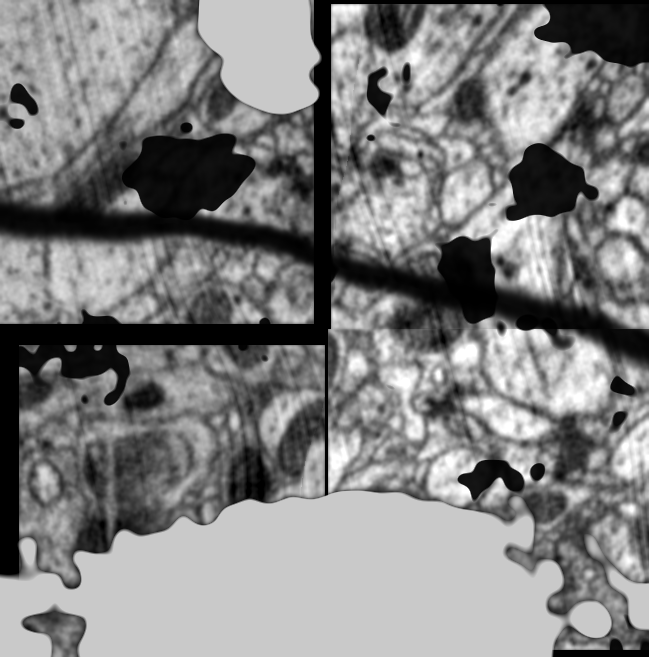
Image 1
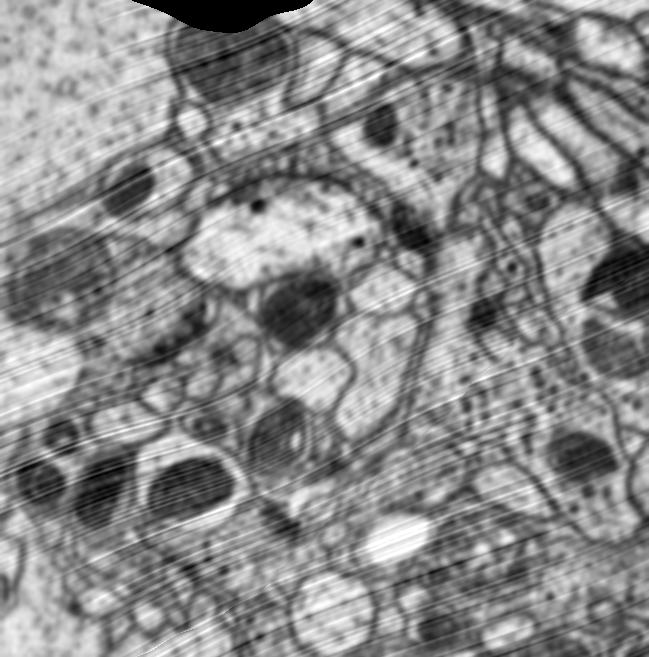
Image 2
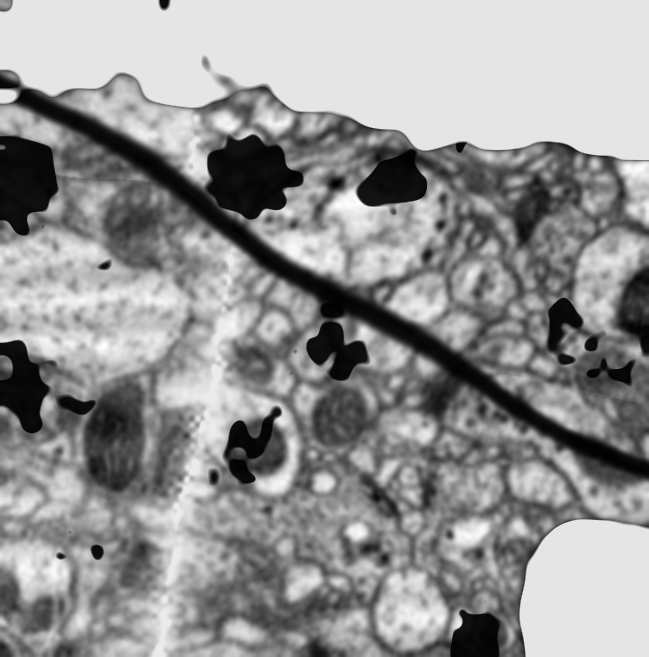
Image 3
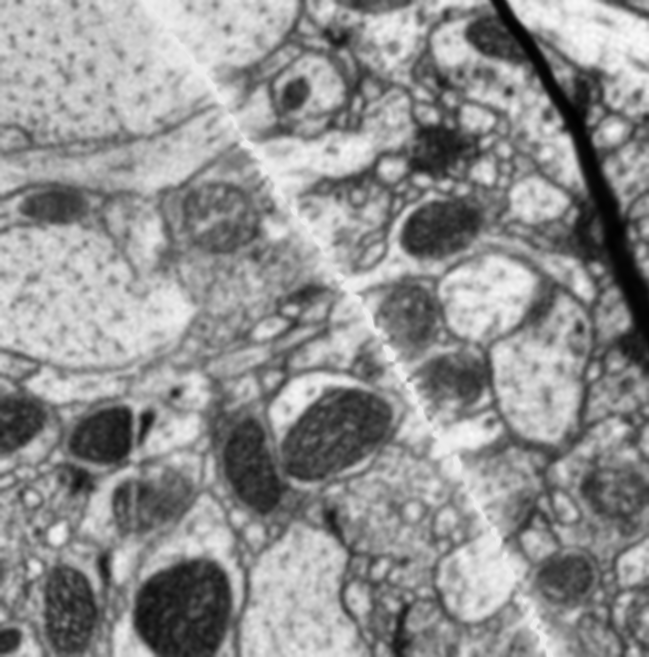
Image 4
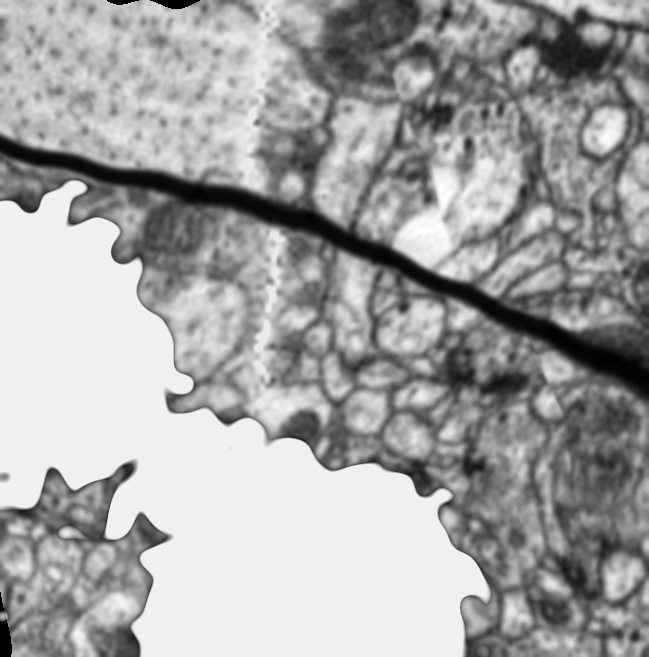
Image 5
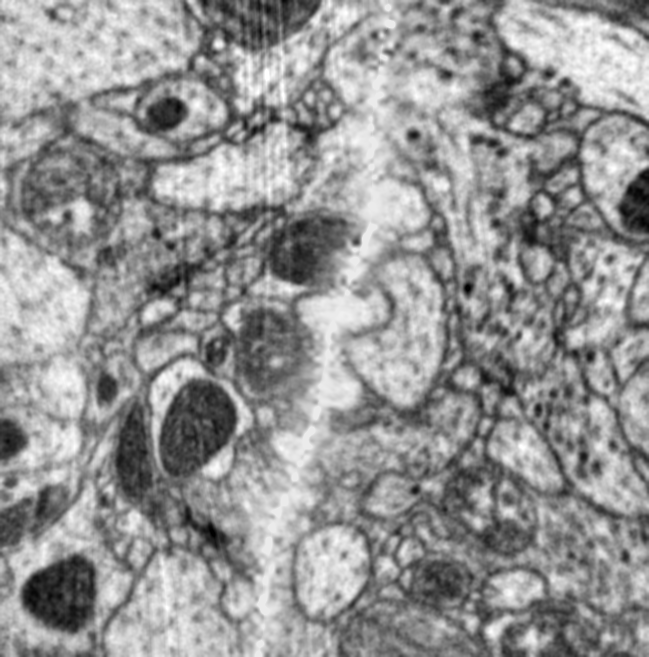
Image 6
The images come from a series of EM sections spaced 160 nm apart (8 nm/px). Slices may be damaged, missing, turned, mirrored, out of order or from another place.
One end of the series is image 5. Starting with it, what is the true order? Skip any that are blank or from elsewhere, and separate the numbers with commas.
5, 3, 2, 6, 4, 1

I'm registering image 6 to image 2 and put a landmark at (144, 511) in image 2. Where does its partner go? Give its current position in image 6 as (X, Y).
(161, 453)

